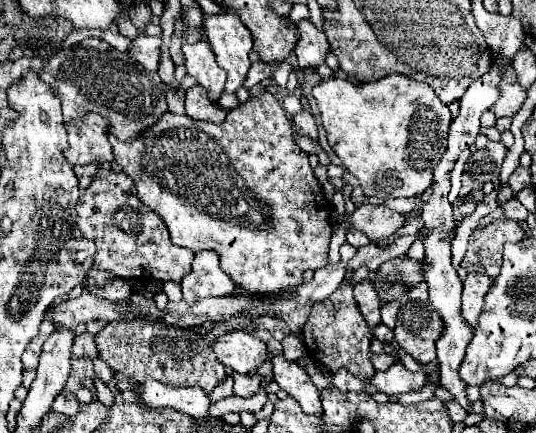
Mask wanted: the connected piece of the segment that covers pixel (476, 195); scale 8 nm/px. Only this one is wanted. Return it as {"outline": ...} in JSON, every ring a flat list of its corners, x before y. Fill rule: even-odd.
{"outline":[[473,189,473,191,469,191,465,197,459,197,459,199,453,203,453,207,459,207,461,203,467,203,467,201,483,203,483,201,485,201,485,193,483,193,483,189]]}

